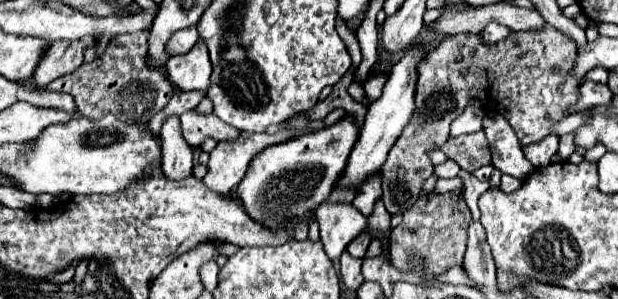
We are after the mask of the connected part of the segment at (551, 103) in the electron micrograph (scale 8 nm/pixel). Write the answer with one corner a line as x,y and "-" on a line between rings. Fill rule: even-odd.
545,23
543,29
535,31
519,31
513,33
509,39
501,43
485,43
481,37
475,35
453,35
445,37
437,49
429,51
425,59
419,63
417,69
417,91
415,91
415,113
411,123
403,129
399,139
395,141
393,149
389,151
389,157
381,169
381,187
383,187
383,203
391,215
401,213
409,209
421,189
427,177
433,175
433,163
429,159
429,153
433,149
441,149
445,141
449,139
449,125
455,117
459,117
465,109
465,105
471,99
479,99
483,107
499,111
515,129
521,147
527,147
531,143
537,143
545,135
551,133
553,123
557,123
561,117
565,117
565,109
577,101
577,87
579,81
569,75
573,61
577,57
575,41
571,37
563,37
557,29
551,29
551,25

